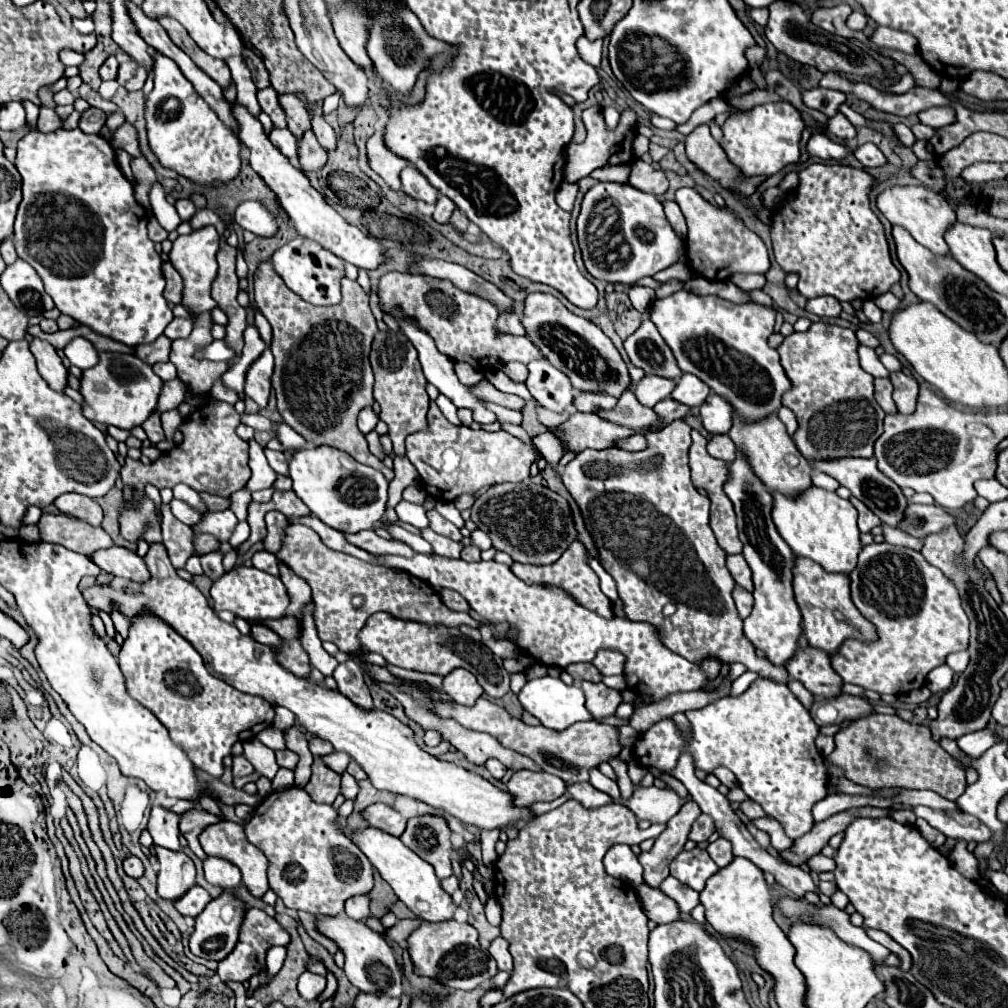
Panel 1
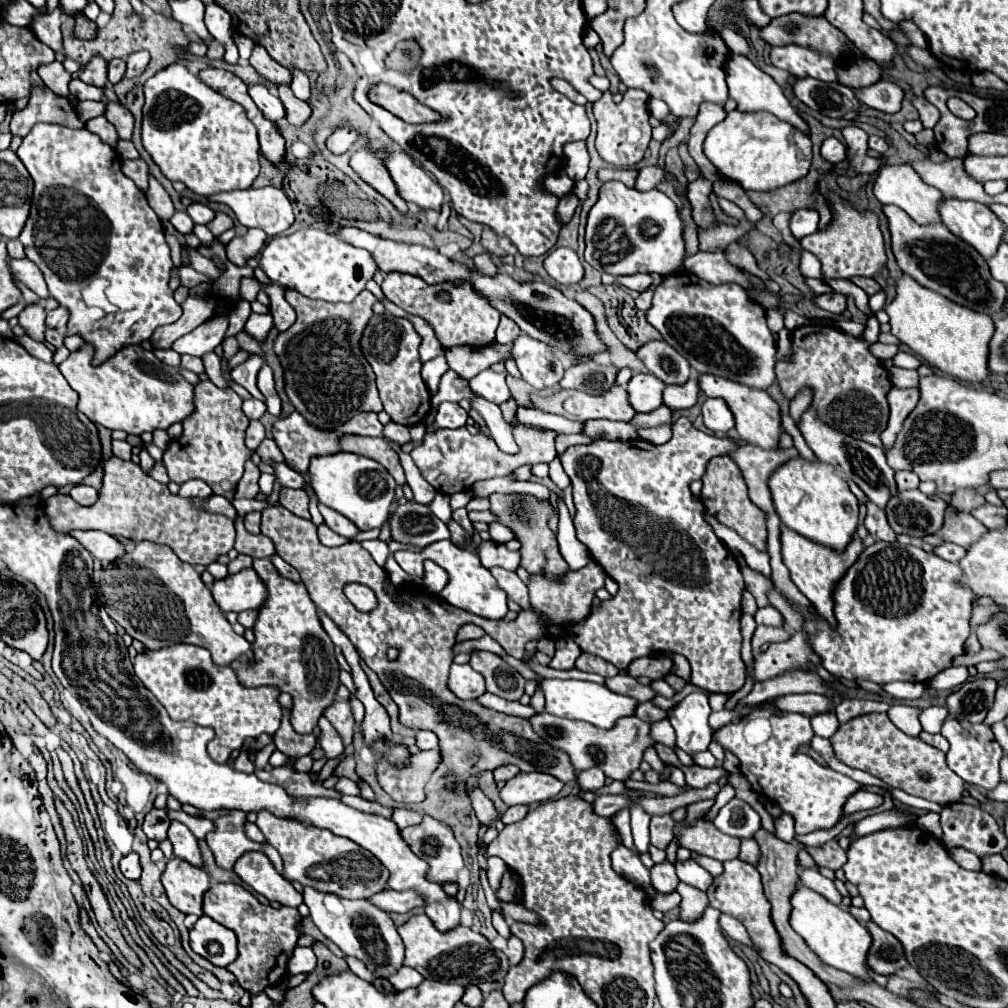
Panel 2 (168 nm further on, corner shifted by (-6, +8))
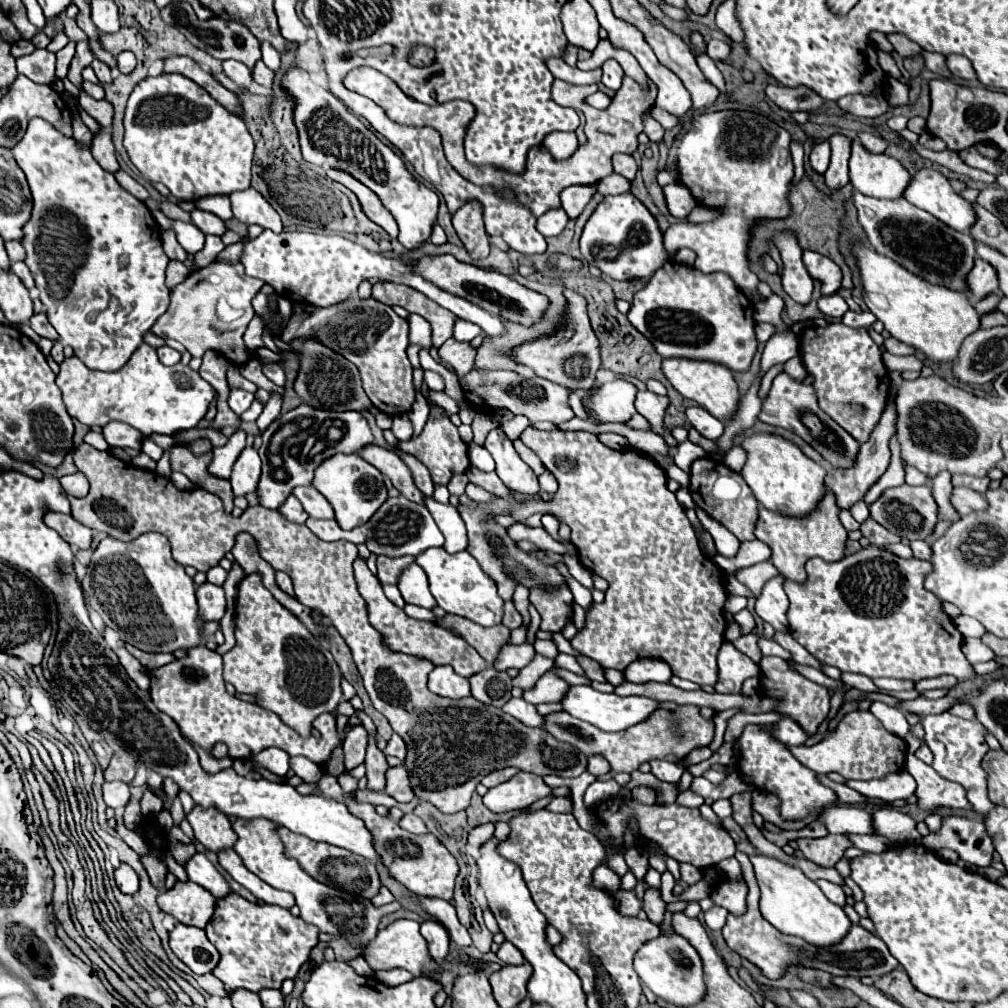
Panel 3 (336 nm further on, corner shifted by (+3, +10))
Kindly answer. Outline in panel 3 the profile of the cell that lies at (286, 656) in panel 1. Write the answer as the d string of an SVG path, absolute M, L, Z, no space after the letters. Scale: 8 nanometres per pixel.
M257 572L247 574L239 584L235 616L237 616L237 626L235 626L237 644L227 654L223 654L225 682L233 684L239 694L255 696L255 702L259 706L275 712L299 736L309 736L313 720L323 712L333 712L343 696L339 686L341 672L335 658L329 652L329 646L323 644L317 636L313 636L293 612L289 612L273 598L273 594L263 586L261 576L257 576Z

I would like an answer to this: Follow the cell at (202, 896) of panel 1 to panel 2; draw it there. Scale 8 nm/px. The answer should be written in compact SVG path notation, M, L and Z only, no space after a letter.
M212 884L212 888L206 892L206 898L204 898L204 914L214 918L216 922L222 922L226 928L234 930L234 934L238 938L238 958L232 964L228 964L226 968L236 976L236 982L246 992L260 994L268 986L276 986L288 978L288 960L292 958L292 952L298 944L298 938L300 938L298 926L302 924L302 916L296 908L282 906L276 910L272 906L260 904L248 890L244 890L238 884Z

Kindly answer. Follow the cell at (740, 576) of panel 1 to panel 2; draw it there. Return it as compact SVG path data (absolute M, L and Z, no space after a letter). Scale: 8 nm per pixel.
M748 566L742 568L744 574L744 582L746 582L746 590L752 592L752 596L756 598L758 608L764 608L768 604L766 600L766 592L772 588L770 582L766 582L766 578L762 578L762 574L754 574L754 570L750 570Z

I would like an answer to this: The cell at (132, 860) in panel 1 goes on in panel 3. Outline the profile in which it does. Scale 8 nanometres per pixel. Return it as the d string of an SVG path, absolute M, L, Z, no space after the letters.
M121 864L117 870L115 870L115 882L117 886L121 888L121 892L125 894L135 894L137 888L139 888L139 880L137 880L137 874L131 866L127 864Z

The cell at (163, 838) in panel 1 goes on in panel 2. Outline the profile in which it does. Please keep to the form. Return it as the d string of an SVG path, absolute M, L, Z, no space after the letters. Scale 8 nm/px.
M172 822L168 828L168 840L174 846L174 856L196 866L196 868L204 868L204 858L198 846L198 838L194 834L190 834L190 830L186 826L182 826L180 822Z

